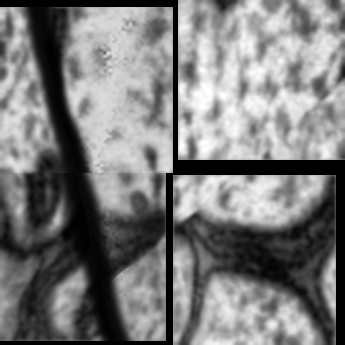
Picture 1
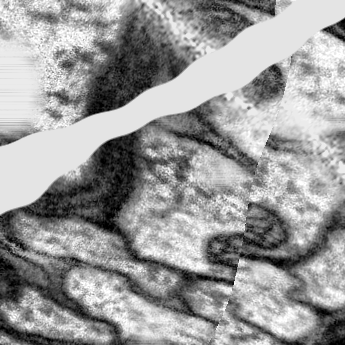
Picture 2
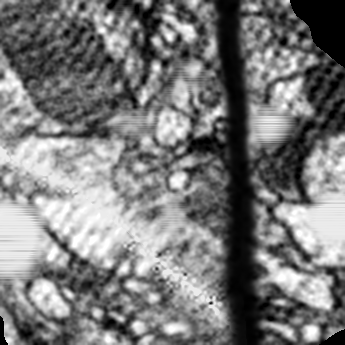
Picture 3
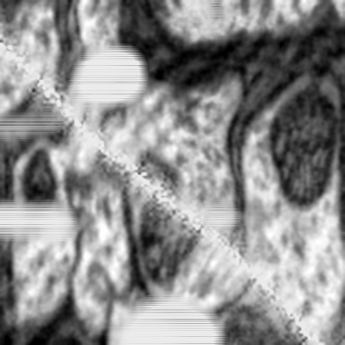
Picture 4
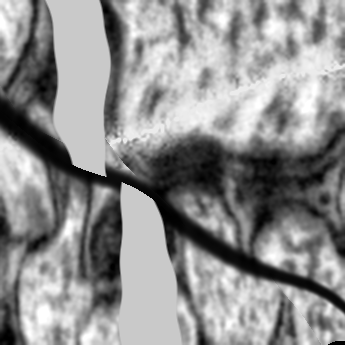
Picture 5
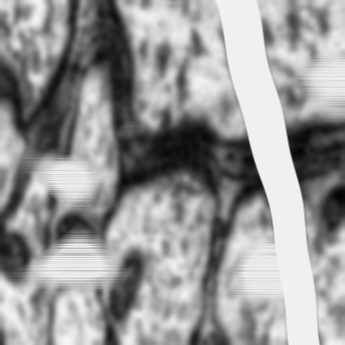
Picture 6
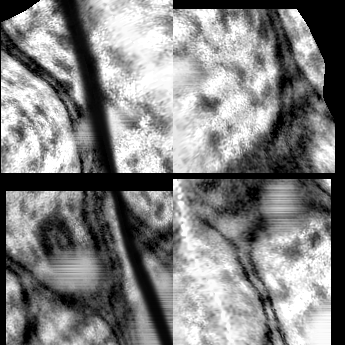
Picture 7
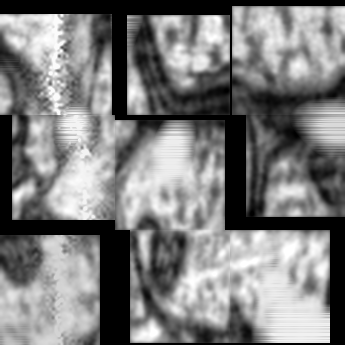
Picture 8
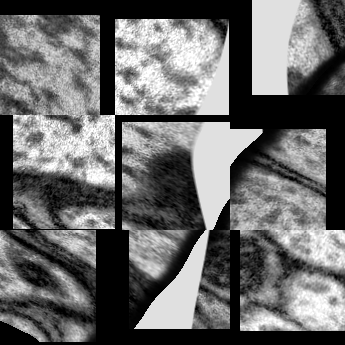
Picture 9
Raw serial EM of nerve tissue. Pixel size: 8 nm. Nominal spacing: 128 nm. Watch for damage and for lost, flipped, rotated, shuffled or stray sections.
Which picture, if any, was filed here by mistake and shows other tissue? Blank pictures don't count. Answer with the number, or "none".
3

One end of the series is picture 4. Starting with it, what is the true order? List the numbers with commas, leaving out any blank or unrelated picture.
4, 2, 8, 6, 5, 9, 7, 1

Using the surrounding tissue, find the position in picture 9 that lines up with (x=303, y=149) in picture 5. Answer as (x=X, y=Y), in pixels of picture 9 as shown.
(x=203, y=81)

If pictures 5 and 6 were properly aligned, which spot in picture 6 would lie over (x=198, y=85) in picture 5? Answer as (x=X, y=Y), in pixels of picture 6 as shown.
(x=200, y=81)

